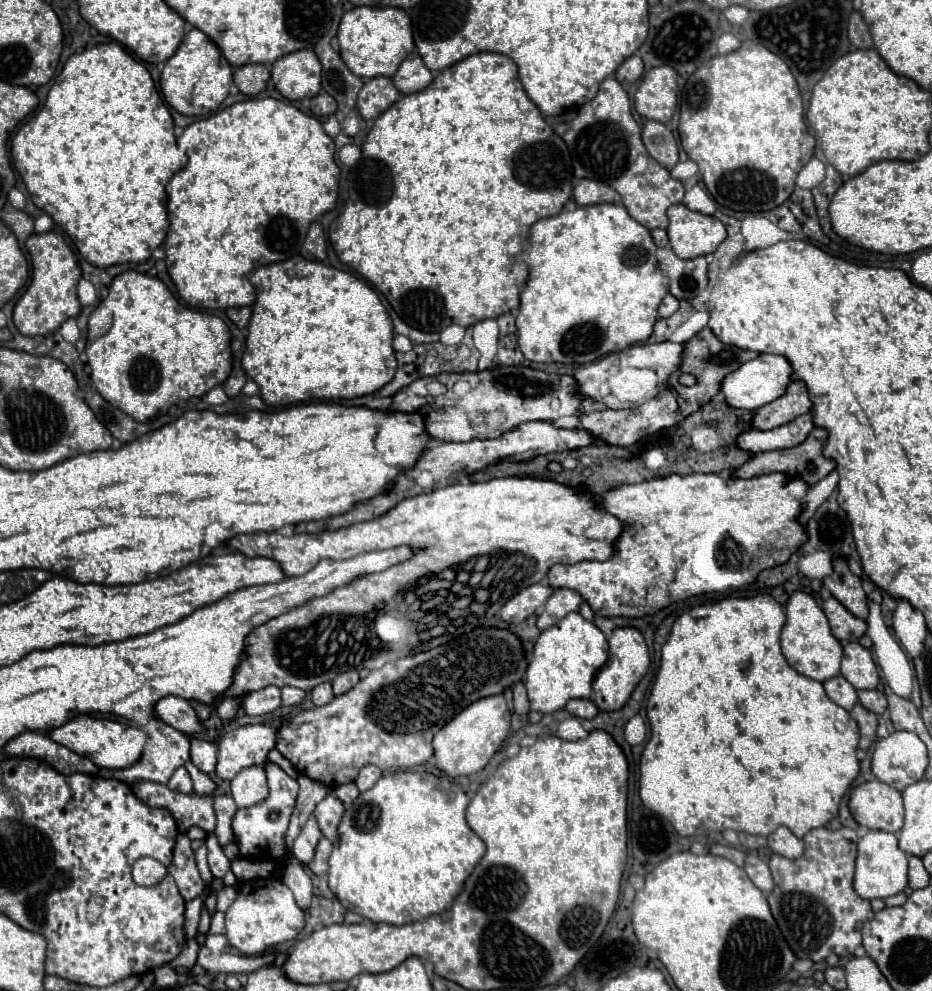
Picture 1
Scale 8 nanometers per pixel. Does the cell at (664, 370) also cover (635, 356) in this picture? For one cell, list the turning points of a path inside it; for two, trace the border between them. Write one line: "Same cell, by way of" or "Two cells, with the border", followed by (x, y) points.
Same cell, by way of (656, 359)

